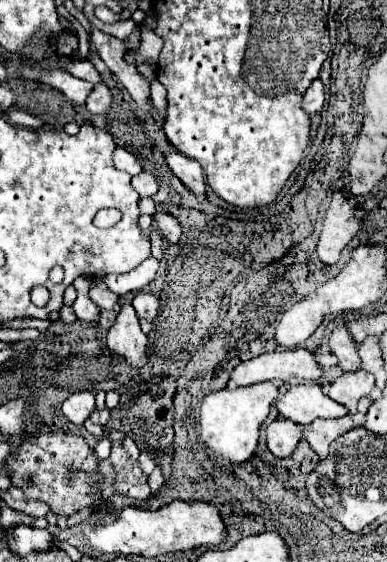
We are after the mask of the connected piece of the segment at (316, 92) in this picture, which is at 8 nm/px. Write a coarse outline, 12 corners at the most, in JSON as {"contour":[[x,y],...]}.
{"contour":[[316,79],[304,93],[302,101],[308,115],[322,109],[324,87]]}

